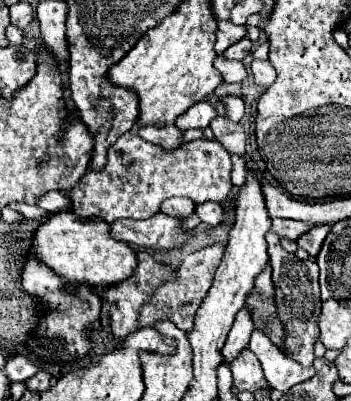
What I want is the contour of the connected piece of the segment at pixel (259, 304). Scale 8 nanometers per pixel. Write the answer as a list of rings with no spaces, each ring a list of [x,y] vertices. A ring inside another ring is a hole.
[[[267,264],[265,270],[255,278],[255,288],[247,296],[245,306],[251,308],[251,318],[257,330],[265,332],[269,340],[279,348],[285,350],[285,328],[277,316],[277,306],[273,298],[273,280],[271,280],[271,266]]]

